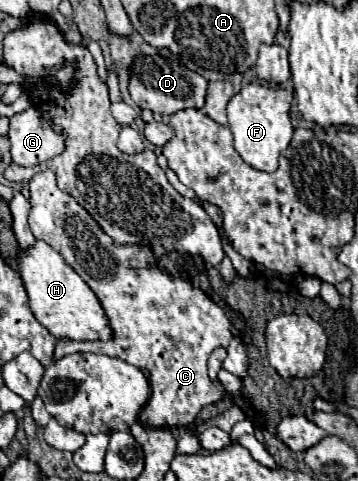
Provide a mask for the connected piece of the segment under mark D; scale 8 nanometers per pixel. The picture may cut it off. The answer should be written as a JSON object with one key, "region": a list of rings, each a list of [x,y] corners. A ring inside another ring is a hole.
{"region":[[[160,55],[140,57],[138,61],[134,61],[130,69],[130,95],[140,109],[150,109],[152,113],[174,115],[190,107],[202,109],[206,99],[206,87],[208,87],[208,81],[202,75],[186,69],[178,61],[170,61]]]}

